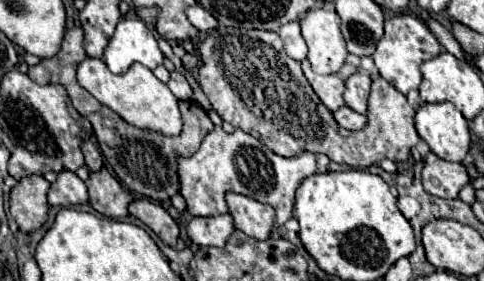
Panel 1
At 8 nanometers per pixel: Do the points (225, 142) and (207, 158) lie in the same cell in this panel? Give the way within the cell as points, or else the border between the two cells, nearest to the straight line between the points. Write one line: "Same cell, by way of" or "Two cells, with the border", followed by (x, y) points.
Same cell, by way of (224, 156)

